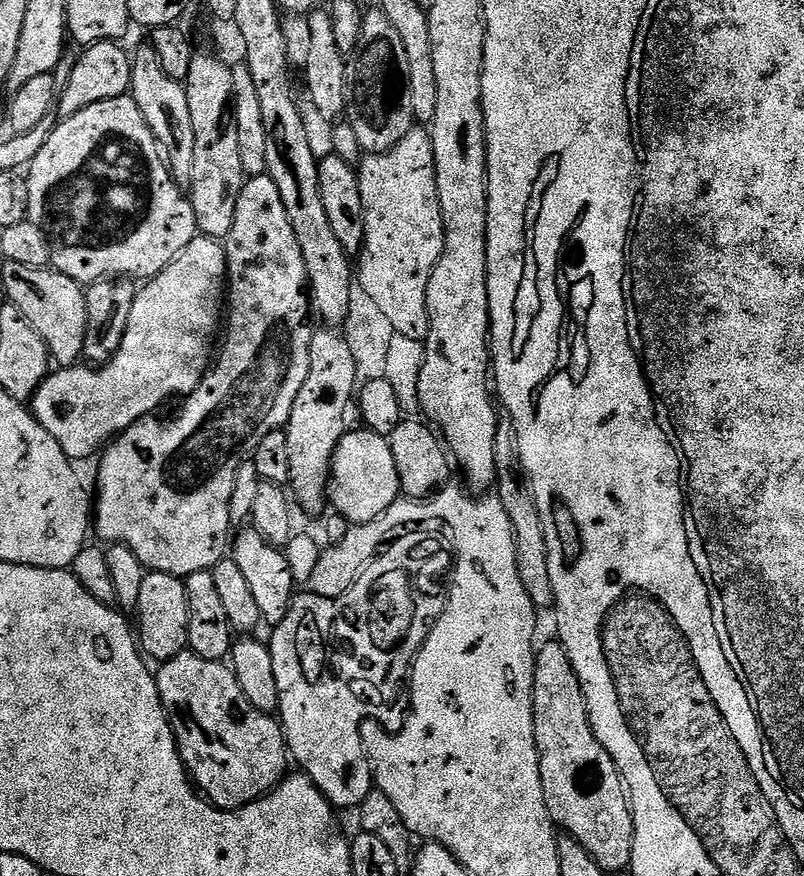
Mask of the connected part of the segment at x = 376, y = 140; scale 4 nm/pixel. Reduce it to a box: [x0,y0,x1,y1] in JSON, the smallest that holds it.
[346,6,417,154]

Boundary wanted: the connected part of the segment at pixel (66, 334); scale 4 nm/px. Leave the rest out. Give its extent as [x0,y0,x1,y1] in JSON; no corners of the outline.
[4,262,86,366]

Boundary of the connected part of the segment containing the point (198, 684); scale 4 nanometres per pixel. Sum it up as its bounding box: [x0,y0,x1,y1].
[155,650,290,812]

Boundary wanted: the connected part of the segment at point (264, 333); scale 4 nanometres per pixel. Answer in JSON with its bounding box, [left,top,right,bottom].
[94,175,314,578]

